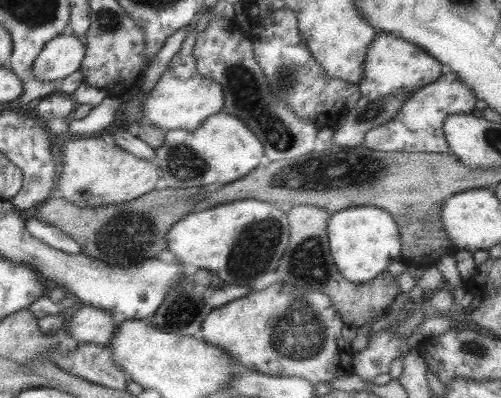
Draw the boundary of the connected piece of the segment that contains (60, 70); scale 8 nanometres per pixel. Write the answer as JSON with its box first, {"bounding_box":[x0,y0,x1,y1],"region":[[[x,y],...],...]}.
{"bounding_box":[33,35,86,84],"region":[[[59,35],[50,39],[33,62],[34,77],[57,84],[80,68],[86,45],[74,35]]]}

